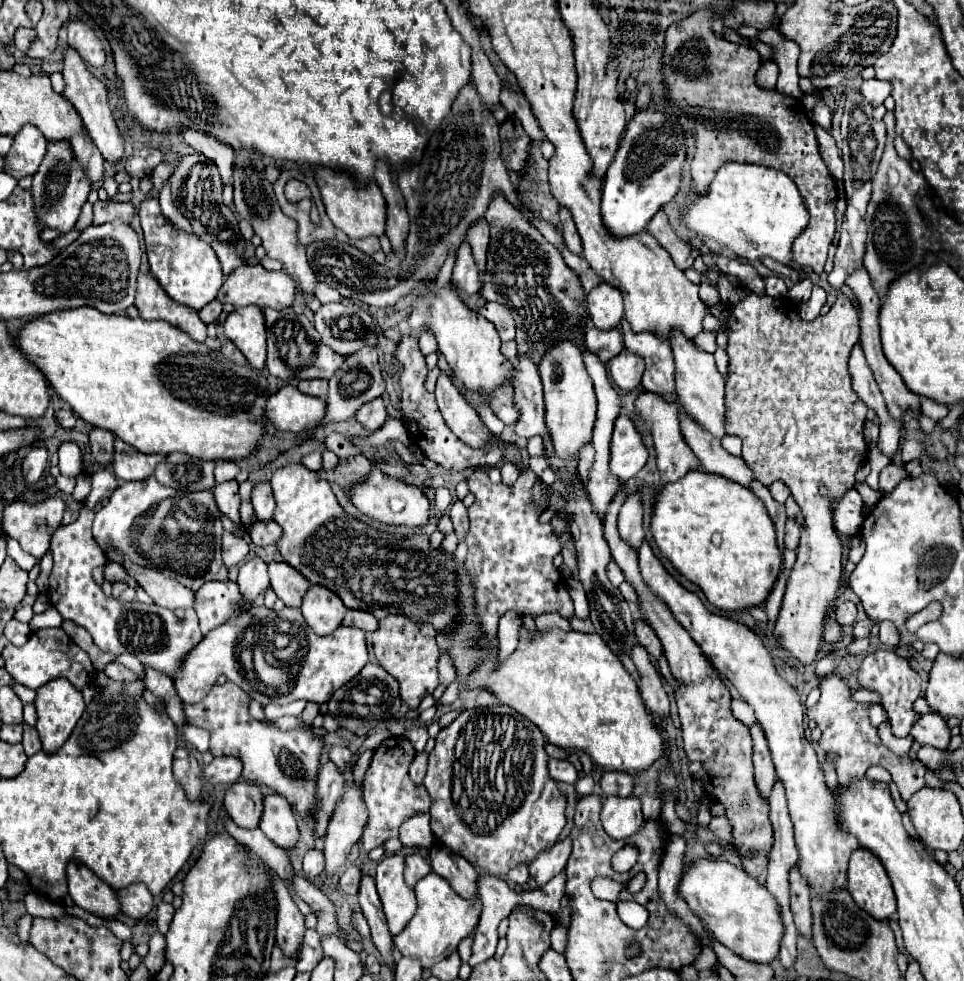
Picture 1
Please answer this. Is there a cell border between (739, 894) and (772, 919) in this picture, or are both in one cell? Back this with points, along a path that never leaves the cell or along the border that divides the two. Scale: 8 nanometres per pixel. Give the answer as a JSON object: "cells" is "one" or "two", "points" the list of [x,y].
{"cells":"one","points":[[757,916]]}

